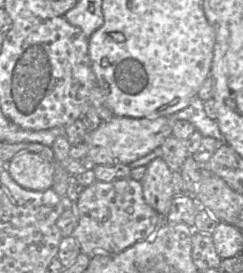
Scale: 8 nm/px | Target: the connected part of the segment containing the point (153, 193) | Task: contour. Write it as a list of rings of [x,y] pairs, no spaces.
[[[155,158],[147,166],[141,180],[146,203],[161,216],[166,216],[175,196],[172,185],[172,171],[163,158]]]

